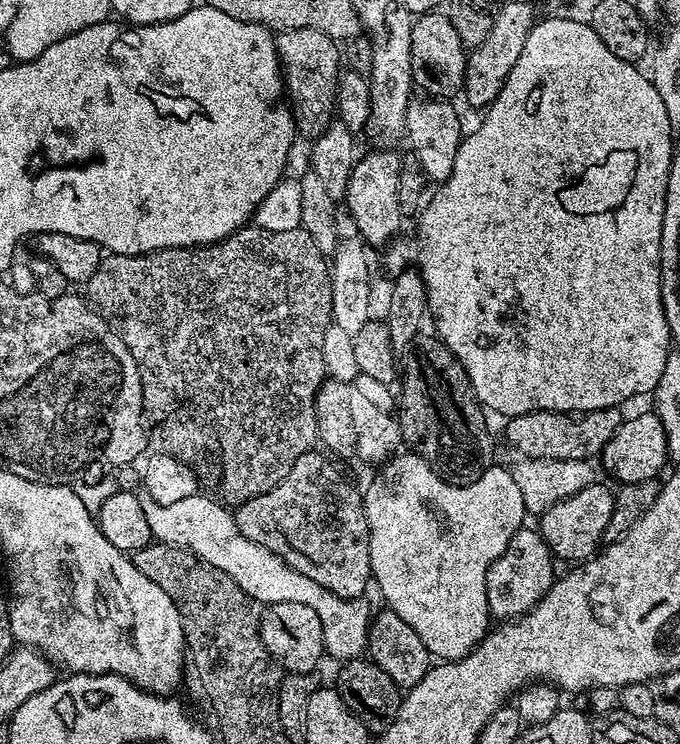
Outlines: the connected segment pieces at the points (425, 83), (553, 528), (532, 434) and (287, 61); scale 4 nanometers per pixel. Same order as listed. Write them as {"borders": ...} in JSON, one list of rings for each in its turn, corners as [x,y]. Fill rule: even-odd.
{"borders":[[[[433,10],[415,17],[410,42],[410,58],[412,59],[412,83],[421,93],[432,98],[452,98],[464,86],[464,68],[468,65],[468,57],[458,30],[454,30],[454,22],[443,11]]],[[[595,482],[564,500],[554,502],[541,513],[538,516],[538,531],[540,537],[547,542],[553,557],[557,561],[583,562],[597,555],[606,534],[606,526],[610,526],[610,514],[614,514],[615,501],[611,487],[608,489],[601,482]]],[[[619,407],[603,408],[583,414],[571,412],[527,412],[507,421],[504,436],[514,453],[530,459],[580,459],[589,460],[603,453],[606,442],[614,438],[622,413]]],[[[295,28],[275,37],[276,52],[280,56],[286,99],[296,118],[296,131],[301,137],[321,136],[337,115],[336,88],[339,86],[341,45],[322,30]]]]}

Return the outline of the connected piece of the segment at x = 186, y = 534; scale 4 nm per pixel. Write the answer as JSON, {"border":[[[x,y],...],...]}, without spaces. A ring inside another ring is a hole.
{"border":[[[203,494],[169,504],[142,499],[142,510],[146,510],[153,541],[170,547],[187,548],[198,559],[230,574],[230,578],[234,578],[234,582],[238,582],[250,598],[261,602],[302,602],[302,606],[310,606],[310,610],[322,618],[324,651],[329,657],[333,656],[336,662],[363,657],[374,615],[373,609],[368,609],[367,599],[347,600],[318,586],[314,578],[298,574],[298,570],[291,568],[281,556],[258,546],[258,542],[250,542],[250,538],[246,538],[246,534],[242,534],[236,525],[235,515],[219,499],[216,500]]]}

